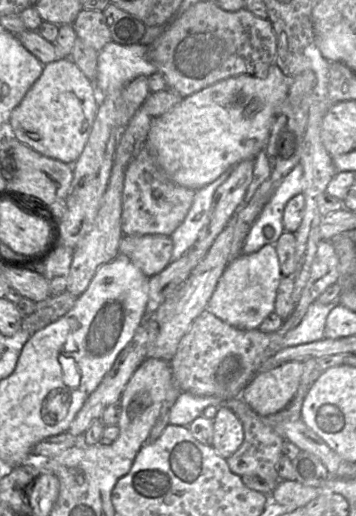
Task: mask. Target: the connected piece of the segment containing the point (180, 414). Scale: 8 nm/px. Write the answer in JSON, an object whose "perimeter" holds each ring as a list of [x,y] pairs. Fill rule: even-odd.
{"perimeter":[[[181,392],[172,406],[169,414],[169,424],[188,426],[194,419],[200,417],[209,406],[221,406],[226,400],[214,396],[197,396]]]}

